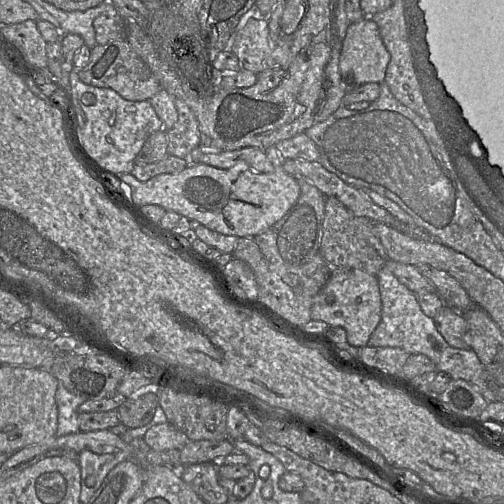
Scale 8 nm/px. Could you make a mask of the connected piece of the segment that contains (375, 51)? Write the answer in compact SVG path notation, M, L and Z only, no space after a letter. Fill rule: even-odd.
M370 16L348 26L339 60L340 74L347 85L380 84L389 59L379 28Z

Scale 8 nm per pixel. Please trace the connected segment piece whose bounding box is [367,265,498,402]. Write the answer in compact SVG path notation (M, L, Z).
M385 265L378 275L381 297L381 320L371 334L367 346L397 347L409 354L423 354L436 365L437 371L447 373L453 380L465 380L471 384L488 402L497 401L496 395L487 386L486 368L472 349L451 347L438 332L433 318L424 314L417 300L417 295L404 284Z

